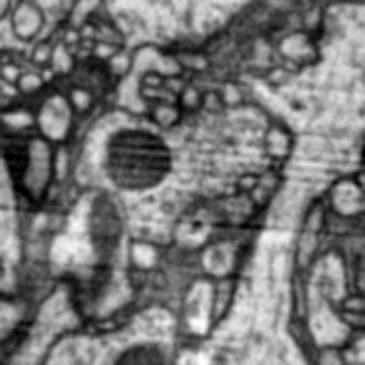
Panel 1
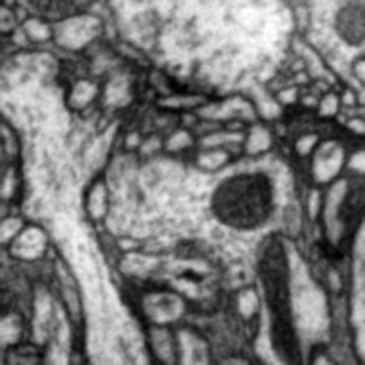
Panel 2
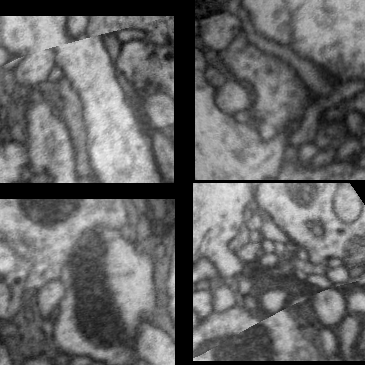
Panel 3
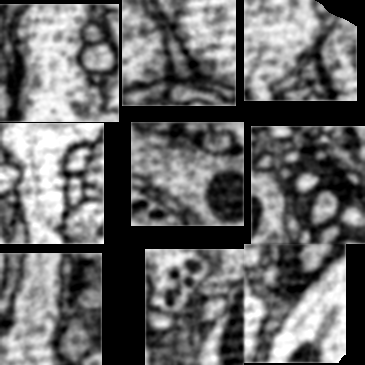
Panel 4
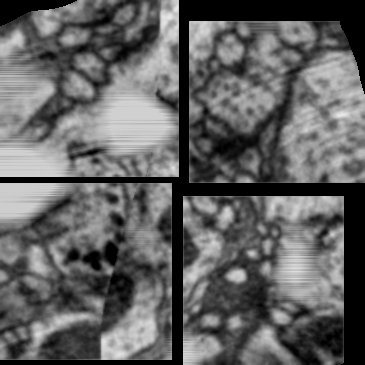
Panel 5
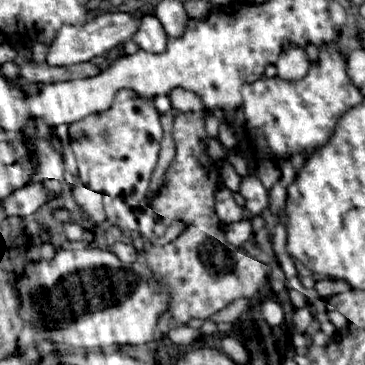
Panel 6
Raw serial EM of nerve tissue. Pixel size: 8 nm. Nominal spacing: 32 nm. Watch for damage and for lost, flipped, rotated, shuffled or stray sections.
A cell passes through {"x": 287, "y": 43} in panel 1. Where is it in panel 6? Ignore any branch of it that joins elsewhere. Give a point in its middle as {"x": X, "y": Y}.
{"x": 293, "y": 64}

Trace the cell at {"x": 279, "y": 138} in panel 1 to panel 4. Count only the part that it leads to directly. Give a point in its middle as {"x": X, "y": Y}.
{"x": 76, "y": 162}

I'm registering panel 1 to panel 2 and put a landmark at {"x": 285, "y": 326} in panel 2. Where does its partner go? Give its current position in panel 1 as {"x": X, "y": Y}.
{"x": 99, "y": 272}

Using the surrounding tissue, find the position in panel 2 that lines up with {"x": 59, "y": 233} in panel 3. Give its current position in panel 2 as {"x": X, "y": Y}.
{"x": 249, "y": 235}

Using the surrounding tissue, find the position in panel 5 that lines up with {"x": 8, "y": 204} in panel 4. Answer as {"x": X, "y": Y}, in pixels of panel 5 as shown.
{"x": 59, "y": 103}

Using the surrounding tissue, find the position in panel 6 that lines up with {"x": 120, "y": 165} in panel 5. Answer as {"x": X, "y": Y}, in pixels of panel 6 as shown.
{"x": 157, "y": 122}

